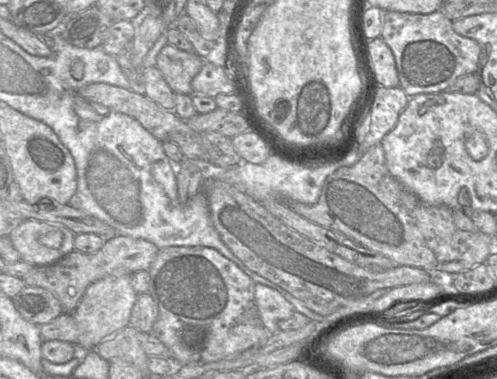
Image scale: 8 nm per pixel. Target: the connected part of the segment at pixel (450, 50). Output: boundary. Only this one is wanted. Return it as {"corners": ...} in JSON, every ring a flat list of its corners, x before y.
{"corners":[[442,10,430,14,383,11,381,38,393,52,399,77,399,86,409,98,421,93,447,91,457,78,468,74,476,74,481,47,474,39,457,34,452,24,453,21,448,19]]}

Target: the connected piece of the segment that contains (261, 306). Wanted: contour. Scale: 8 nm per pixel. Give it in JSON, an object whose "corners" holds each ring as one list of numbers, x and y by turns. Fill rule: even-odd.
{"corners":[[255,283,254,296,260,319,271,333,279,331,279,322,290,318,295,308,278,291]]}

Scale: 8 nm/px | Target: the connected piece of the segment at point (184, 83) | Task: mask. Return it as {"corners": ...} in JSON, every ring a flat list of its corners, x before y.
{"corners":[[168,43,157,56,156,68,175,94,192,95,191,81,204,61,196,52,187,52]]}

